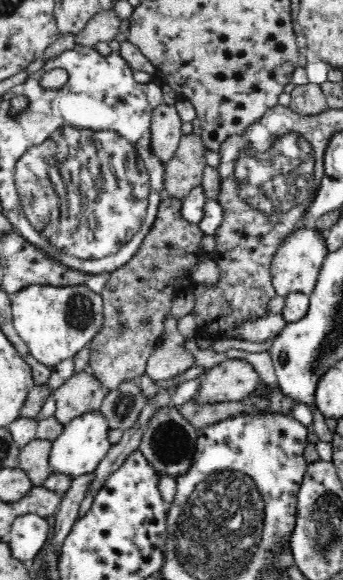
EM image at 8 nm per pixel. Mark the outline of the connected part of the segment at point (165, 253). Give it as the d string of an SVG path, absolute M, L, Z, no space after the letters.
M164 196L157 219L137 255L110 273L101 291L104 324L90 346L90 366L104 389L116 389L122 382L138 380L145 372L150 354L161 343L163 323L171 314L174 297L194 291L190 273L208 257L202 249L205 234L199 224L191 224L181 213L181 201Z

